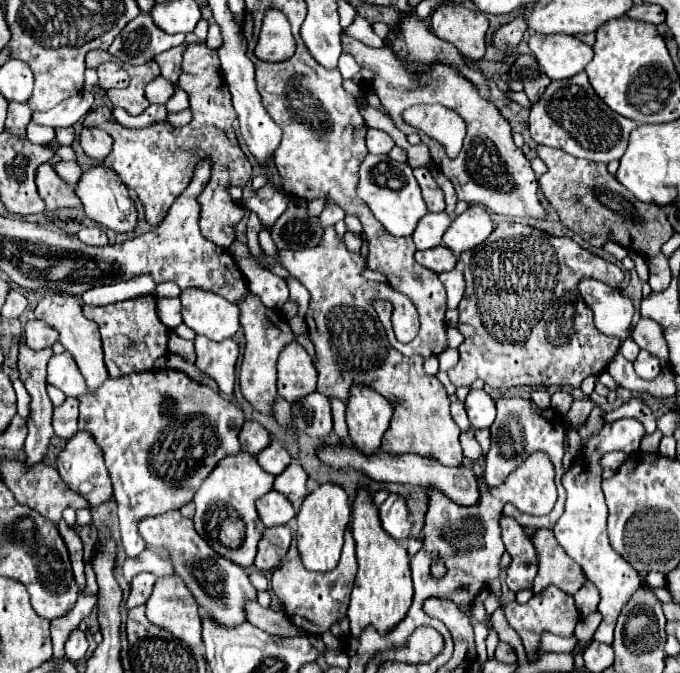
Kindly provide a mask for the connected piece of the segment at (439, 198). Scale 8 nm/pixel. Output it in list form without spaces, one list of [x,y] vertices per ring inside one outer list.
[[[417,167],[413,169],[413,175],[423,191],[423,199],[427,203],[429,211],[443,211],[445,209],[445,201],[443,201],[443,191],[437,187],[431,171],[427,167]]]

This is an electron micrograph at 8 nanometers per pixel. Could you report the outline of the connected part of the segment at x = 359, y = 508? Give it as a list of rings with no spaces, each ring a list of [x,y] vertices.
[[[363,489],[357,491],[357,499],[353,505],[351,531],[355,537],[359,571],[355,577],[355,587],[353,587],[351,603],[347,611],[347,617],[351,623],[349,635],[359,639],[359,635],[367,627],[373,627],[379,635],[387,635],[391,629],[395,629],[405,619],[411,607],[411,601],[413,601],[413,583],[411,583],[407,549],[383,531],[379,523],[377,507],[373,505],[371,495]]]

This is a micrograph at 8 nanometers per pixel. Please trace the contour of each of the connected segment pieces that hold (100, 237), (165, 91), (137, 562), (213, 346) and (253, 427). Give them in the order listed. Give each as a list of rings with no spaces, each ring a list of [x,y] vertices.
[[[89,227],[89,229],[81,229],[77,233],[77,237],[85,243],[85,245],[97,245],[97,247],[103,247],[107,245],[107,235],[99,229],[99,227]]]
[[[161,75],[157,79],[153,79],[147,87],[145,87],[145,95],[151,103],[159,103],[159,105],[165,105],[175,93],[175,87],[171,81],[163,79]]]
[[[145,549],[143,555],[135,557],[135,559],[127,559],[123,563],[123,573],[127,577],[127,581],[131,577],[135,577],[137,573],[153,573],[157,577],[165,577],[165,575],[173,575],[171,571],[171,563],[167,559],[167,555],[157,553],[155,549]]]
[[[197,335],[195,351],[197,351],[195,365],[217,381],[221,395],[231,395],[235,385],[235,363],[239,355],[237,343],[233,339],[225,339],[217,343]]]
[[[245,421],[239,431],[239,441],[243,451],[257,455],[261,449],[265,449],[271,443],[271,437],[269,437],[269,431],[261,427],[257,421]]]

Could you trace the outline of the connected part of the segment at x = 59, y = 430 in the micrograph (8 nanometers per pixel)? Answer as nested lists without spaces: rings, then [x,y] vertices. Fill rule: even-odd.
[[[67,397],[67,401],[55,409],[53,413],[53,429],[55,435],[61,439],[69,439],[77,431],[77,417],[79,417],[79,399]]]

